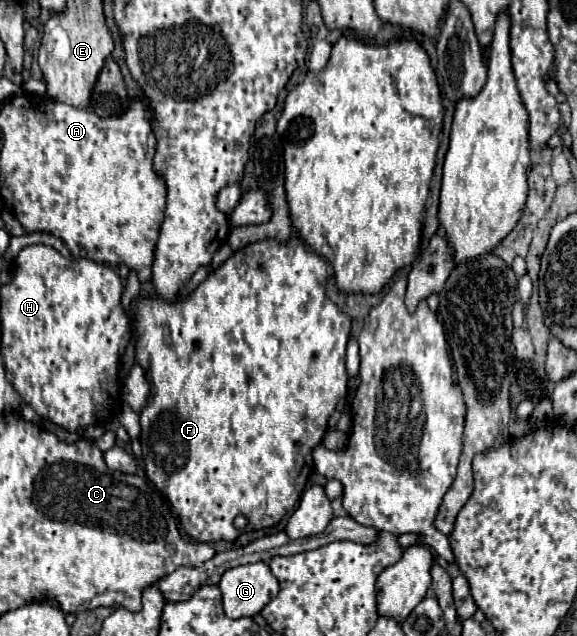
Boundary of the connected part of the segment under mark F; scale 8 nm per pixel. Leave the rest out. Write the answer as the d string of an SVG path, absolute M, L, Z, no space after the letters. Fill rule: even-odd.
M294 233L288 243L264 239L236 251L232 257L228 257L228 261L224 261L222 267L214 269L186 299L164 301L160 297L146 297L132 303L132 309L136 309L136 325L138 325L136 363L146 363L148 377L152 383L148 405L140 413L140 425L142 425L140 443L144 453L146 475L168 497L180 527L188 533L192 541L202 541L202 543L212 543L220 539L234 541L240 535L240 531L234 527L234 519L240 513L248 517L248 525L246 529L242 529L242 533L272 527L300 499L308 475L314 469L312 447L316 447L322 441L328 427L328 419L348 389L344 353L346 353L346 343L350 339L350 319L326 297L326 279L328 279L326 259L310 251L304 245L304 241Z

